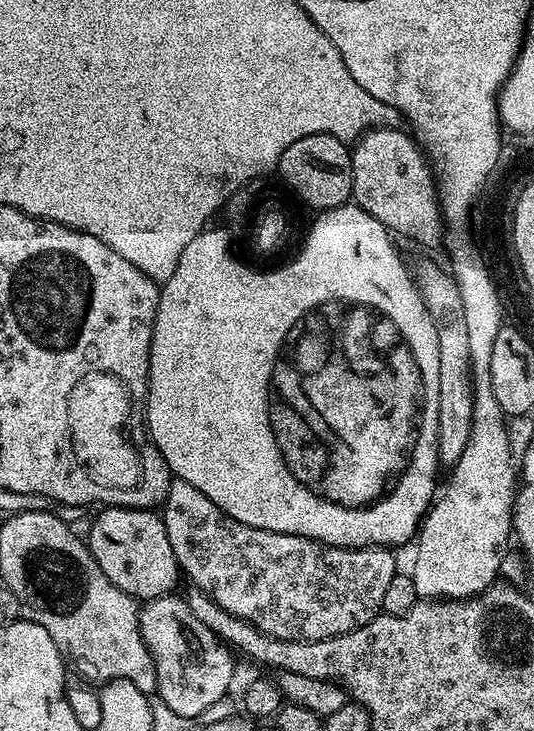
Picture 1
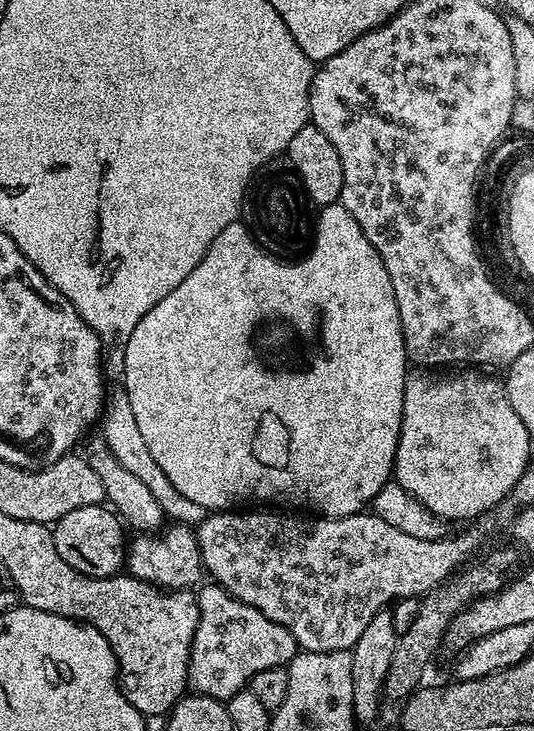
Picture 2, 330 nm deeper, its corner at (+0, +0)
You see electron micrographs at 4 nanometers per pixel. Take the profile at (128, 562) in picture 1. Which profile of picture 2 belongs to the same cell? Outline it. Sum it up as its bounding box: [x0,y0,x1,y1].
[52,504,126,576]

